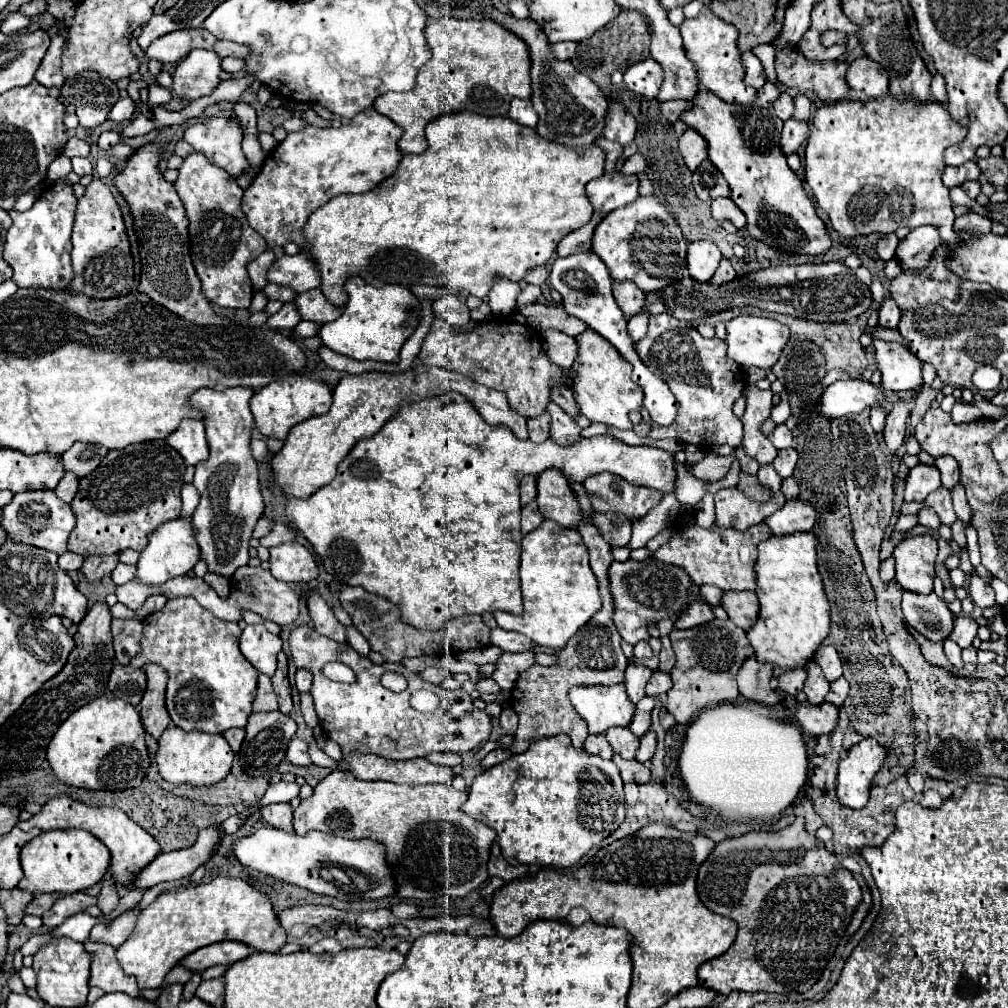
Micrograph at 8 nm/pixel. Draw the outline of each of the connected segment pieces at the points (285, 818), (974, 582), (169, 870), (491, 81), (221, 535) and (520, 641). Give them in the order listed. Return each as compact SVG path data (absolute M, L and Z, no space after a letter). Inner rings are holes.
M269 804L269 806L261 808L261 814L263 814L261 818L265 822L269 822L271 826L293 832L293 824L291 824L293 808L291 808L291 804Z
M977 574L971 576L969 596L971 596L973 604L977 604L979 608L987 608L987 606L995 604L995 592L993 592L993 588L987 582L983 582Z
M219 828L201 830L197 844L193 844L191 848L185 848L185 850L159 854L151 864L147 864L143 868L141 874L135 876L135 880L131 884L127 884L127 890L151 888L165 880L179 880L179 878L191 876L201 864L205 864L213 856L219 842L221 842Z
M453 16L429 22L425 26L425 38L433 50L433 56L427 64L421 66L417 74L417 86L411 92L389 92L375 100L373 108L391 118L395 124L403 128L403 136L399 140L399 148L405 154L423 154L427 150L427 138L425 138L425 126L427 122L433 122L441 114L451 112L473 112L473 114L485 114L485 116L505 116L509 112L509 102L513 98L527 100L531 96L531 78L529 78L529 50L525 48L523 40L519 40L513 32L509 32L505 26L491 22L491 20L459 20Z
M201 388L191 396L191 404L205 414L207 440L211 448L209 460L195 466L193 484L201 494L201 502L193 514L193 524L207 570L227 580L239 566L249 562L247 550L251 532L265 508L257 462L249 450L253 428L253 414L249 410L251 396L251 388L229 388L223 392Z
M503 628L491 630L491 644L499 646L503 652L525 652L525 650L537 648L537 644L527 636L521 636L519 632L511 632Z

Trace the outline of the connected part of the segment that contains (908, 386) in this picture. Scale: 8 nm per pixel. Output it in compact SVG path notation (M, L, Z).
M873 340L875 360L883 376L883 388L893 392L909 392L923 386L923 362L903 342Z

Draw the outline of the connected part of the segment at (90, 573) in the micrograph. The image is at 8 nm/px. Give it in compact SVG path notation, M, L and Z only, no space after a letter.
M87 556L85 564L81 566L81 572L87 576L89 582L99 582L105 574L111 574L117 566L119 558L113 556Z

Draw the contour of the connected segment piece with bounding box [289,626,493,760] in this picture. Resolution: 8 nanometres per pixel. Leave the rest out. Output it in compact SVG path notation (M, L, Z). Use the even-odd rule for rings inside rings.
M301 626L291 632L289 638L293 660L299 668L309 668L313 672L311 696L315 698L315 710L321 720L325 734L341 746L343 756L351 752L359 754L377 754L389 760L411 760L419 756L427 756L431 752L471 752L481 742L489 740L491 734L491 718L485 710L477 710L473 706L473 698L465 690L445 690L441 686L425 682L419 672L411 672L401 664L383 664L377 666L369 658L359 656L349 644L333 642L321 634L317 634L309 626ZM327 662L343 662L355 672L353 684L333 682L323 676L323 666ZM385 670L393 670L403 674L409 680L409 688L401 694L387 690L379 678ZM429 688L439 694L441 704L431 714L421 714L411 708L409 698L411 692Z

